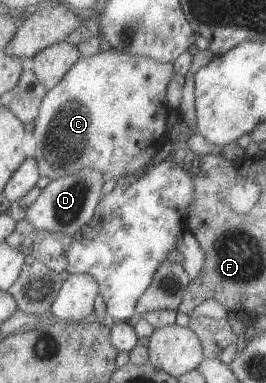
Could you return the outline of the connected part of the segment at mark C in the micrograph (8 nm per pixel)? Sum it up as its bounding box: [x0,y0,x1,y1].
[34,48,175,182]

